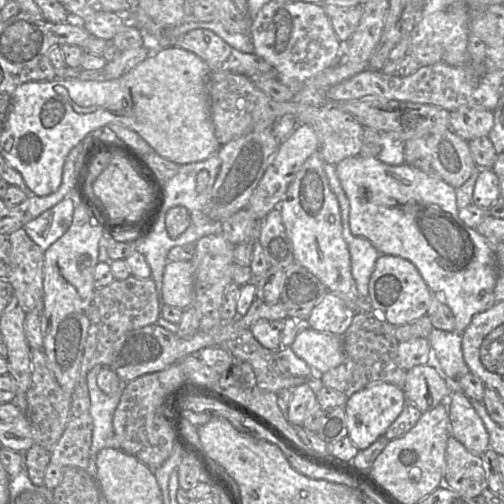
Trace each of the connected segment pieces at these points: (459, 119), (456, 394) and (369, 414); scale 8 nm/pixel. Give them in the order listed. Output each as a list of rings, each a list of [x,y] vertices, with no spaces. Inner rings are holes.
[[[460,108],[450,112],[450,124],[454,132],[469,141],[487,137],[494,124],[491,111],[477,108]]]
[[[454,389],[447,399],[447,406],[451,436],[468,451],[481,456],[489,448],[489,435],[470,399],[459,389]]]
[[[377,382],[351,395],[344,405],[347,419],[347,437],[359,449],[364,450],[384,435],[407,404],[401,388],[386,382]]]

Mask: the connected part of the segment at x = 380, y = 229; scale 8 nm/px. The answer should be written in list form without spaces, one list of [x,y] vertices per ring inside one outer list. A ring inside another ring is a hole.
[[[360,154],[343,159],[335,164],[334,167],[341,187],[349,200],[349,227],[351,233],[354,236],[367,239],[382,255],[399,256],[413,263],[429,289],[432,291],[434,297],[451,309],[455,317],[455,333],[462,334],[470,325],[475,315],[490,309],[497,303],[494,295],[494,288],[498,277],[496,255],[488,241],[480,235],[476,229],[470,228],[459,218],[459,208],[456,201],[456,188],[410,165],[389,165],[377,160],[376,158],[363,157]]]

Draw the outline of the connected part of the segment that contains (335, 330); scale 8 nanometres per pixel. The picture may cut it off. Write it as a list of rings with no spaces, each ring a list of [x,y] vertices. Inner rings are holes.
[[[328,293],[313,308],[307,322],[310,329],[342,336],[356,314],[353,305],[335,294]]]

